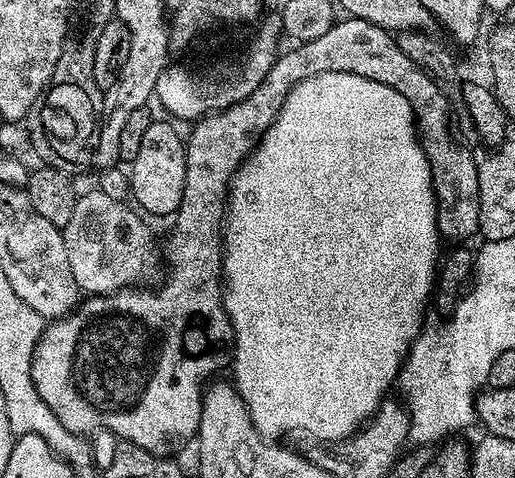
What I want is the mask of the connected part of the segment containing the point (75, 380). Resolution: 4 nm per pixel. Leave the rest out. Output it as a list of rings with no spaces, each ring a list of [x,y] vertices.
[[[343,17],[331,26],[331,31],[325,33],[325,37],[295,43],[292,48],[292,51],[284,50],[276,54],[273,69],[265,73],[265,81],[261,81],[261,85],[257,85],[257,89],[253,89],[245,101],[237,101],[237,105],[229,105],[229,109],[224,111],[212,111],[204,115],[192,126],[195,128],[191,136],[186,136],[184,195],[179,210],[173,215],[175,232],[167,239],[165,278],[162,282],[154,289],[136,285],[113,291],[109,295],[92,295],[84,298],[68,315],[50,320],[44,326],[31,362],[33,385],[57,421],[61,421],[61,425],[65,425],[65,429],[74,435],[87,437],[90,431],[112,431],[116,440],[132,443],[154,455],[168,457],[174,456],[174,451],[181,450],[190,439],[192,442],[198,436],[205,384],[218,369],[218,359],[228,358],[233,343],[229,332],[231,323],[221,298],[224,289],[221,228],[225,222],[227,192],[231,190],[231,179],[236,169],[255,150],[265,132],[273,125],[281,105],[285,105],[285,97],[289,97],[291,90],[302,79],[317,77],[321,73],[353,73],[381,81],[381,85],[389,85],[389,89],[397,89],[402,93],[415,114],[415,126],[431,166],[440,236],[444,240],[467,241],[463,239],[478,232],[479,164],[476,156],[471,156],[461,144],[451,140],[447,130],[451,123],[453,127],[453,115],[448,108],[447,98],[441,89],[437,89],[437,85],[433,85],[426,73],[417,69],[417,65],[413,65],[413,61],[401,53],[392,32],[369,21]]]

